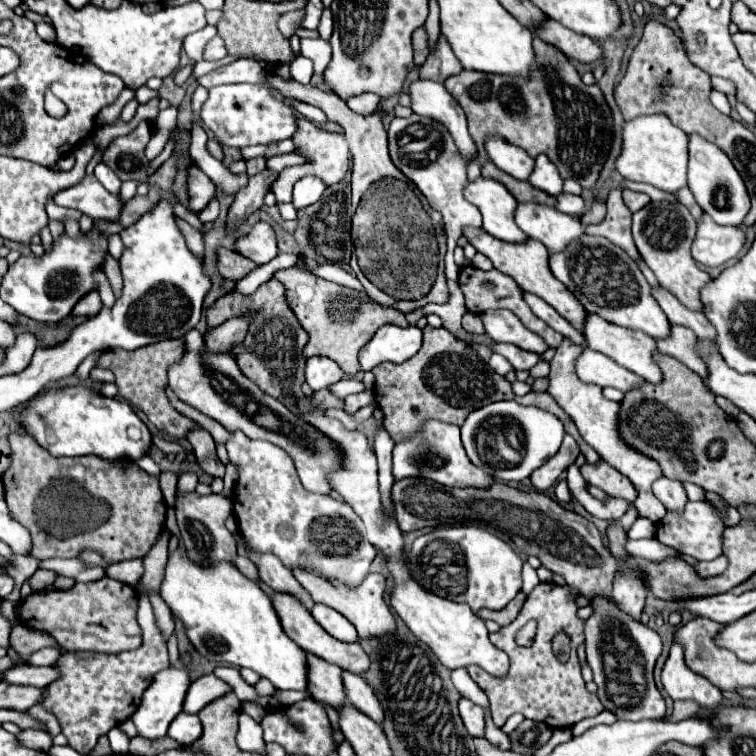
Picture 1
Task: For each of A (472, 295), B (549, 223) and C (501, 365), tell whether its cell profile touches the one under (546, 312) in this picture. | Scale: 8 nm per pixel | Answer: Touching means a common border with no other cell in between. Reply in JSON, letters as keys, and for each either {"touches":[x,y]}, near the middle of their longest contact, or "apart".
{"A":{"touches":[540,317]},"B":"apart","C":"apart"}

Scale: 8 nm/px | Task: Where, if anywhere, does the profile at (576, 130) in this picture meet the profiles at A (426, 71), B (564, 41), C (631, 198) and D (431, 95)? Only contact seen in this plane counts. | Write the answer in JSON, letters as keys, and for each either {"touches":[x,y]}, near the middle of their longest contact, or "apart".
{"A":{"touches":[452,75]},"B":{"touches":[554,46]},"C":"apart","D":{"touches":[465,117]}}

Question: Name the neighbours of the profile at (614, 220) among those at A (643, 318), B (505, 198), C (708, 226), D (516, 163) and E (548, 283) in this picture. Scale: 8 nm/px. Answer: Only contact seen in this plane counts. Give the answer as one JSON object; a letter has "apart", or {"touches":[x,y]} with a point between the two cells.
{"A":{"touches":[612,242]},"B":"apart","C":"apart","D":"apart","E":"apart"}

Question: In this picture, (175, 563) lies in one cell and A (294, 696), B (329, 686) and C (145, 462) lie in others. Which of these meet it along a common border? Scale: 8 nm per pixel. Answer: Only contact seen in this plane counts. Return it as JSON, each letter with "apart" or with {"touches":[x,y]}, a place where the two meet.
{"A":{"touches":[291,689]},"B":{"touches":[306,671]},"C":"apart"}

